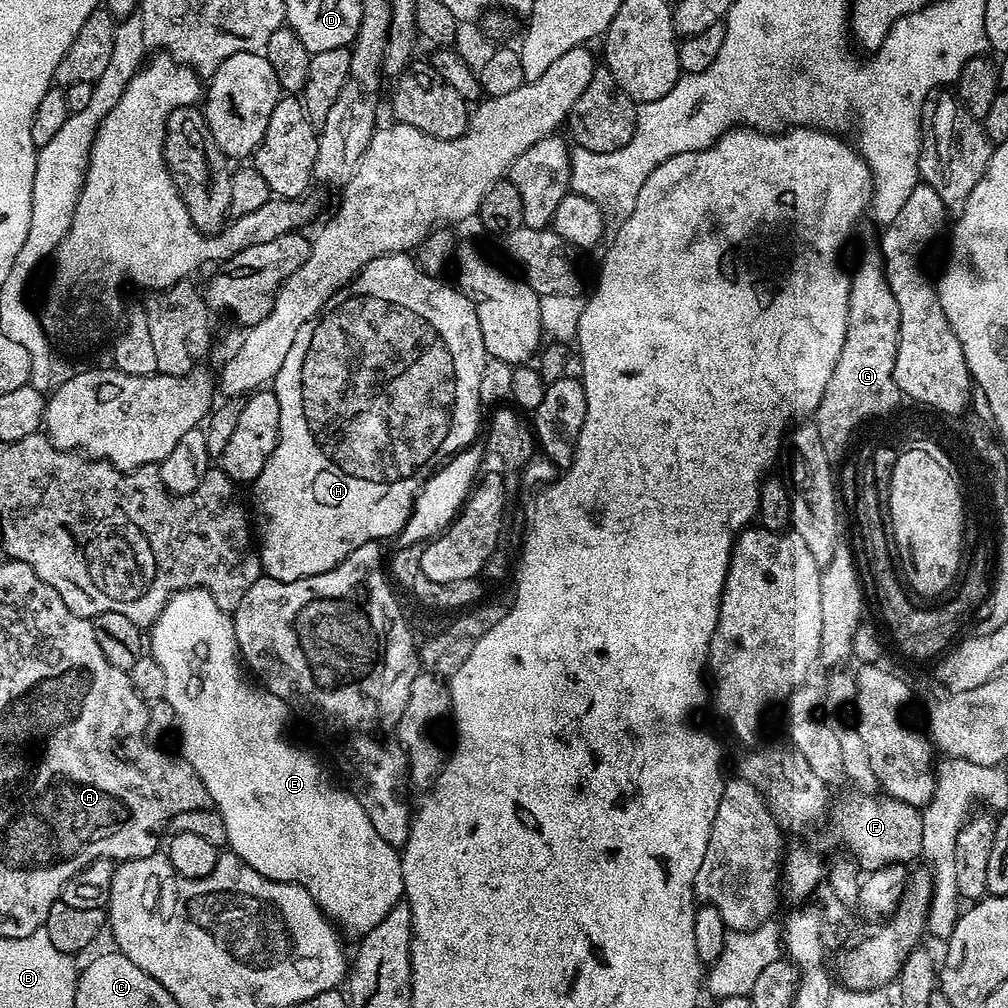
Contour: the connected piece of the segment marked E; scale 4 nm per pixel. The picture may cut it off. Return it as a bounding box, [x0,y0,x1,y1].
[150,588,404,938]

